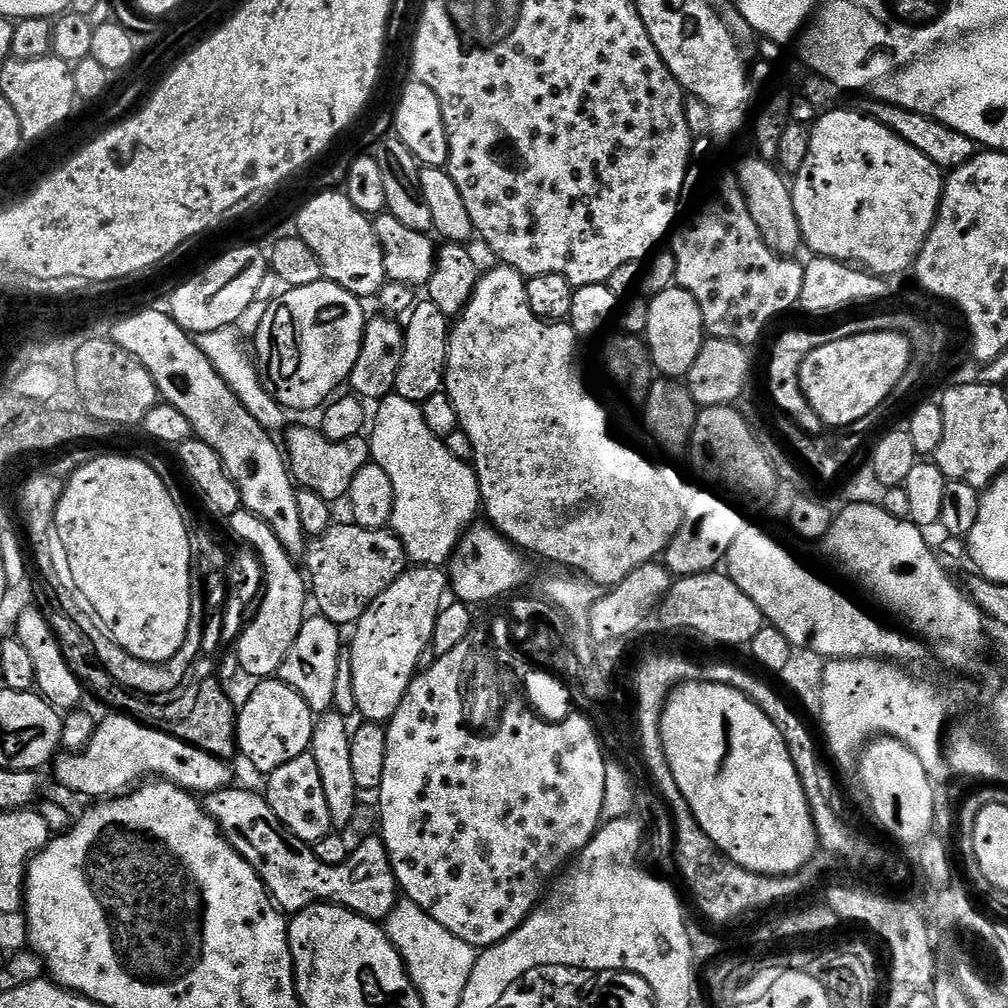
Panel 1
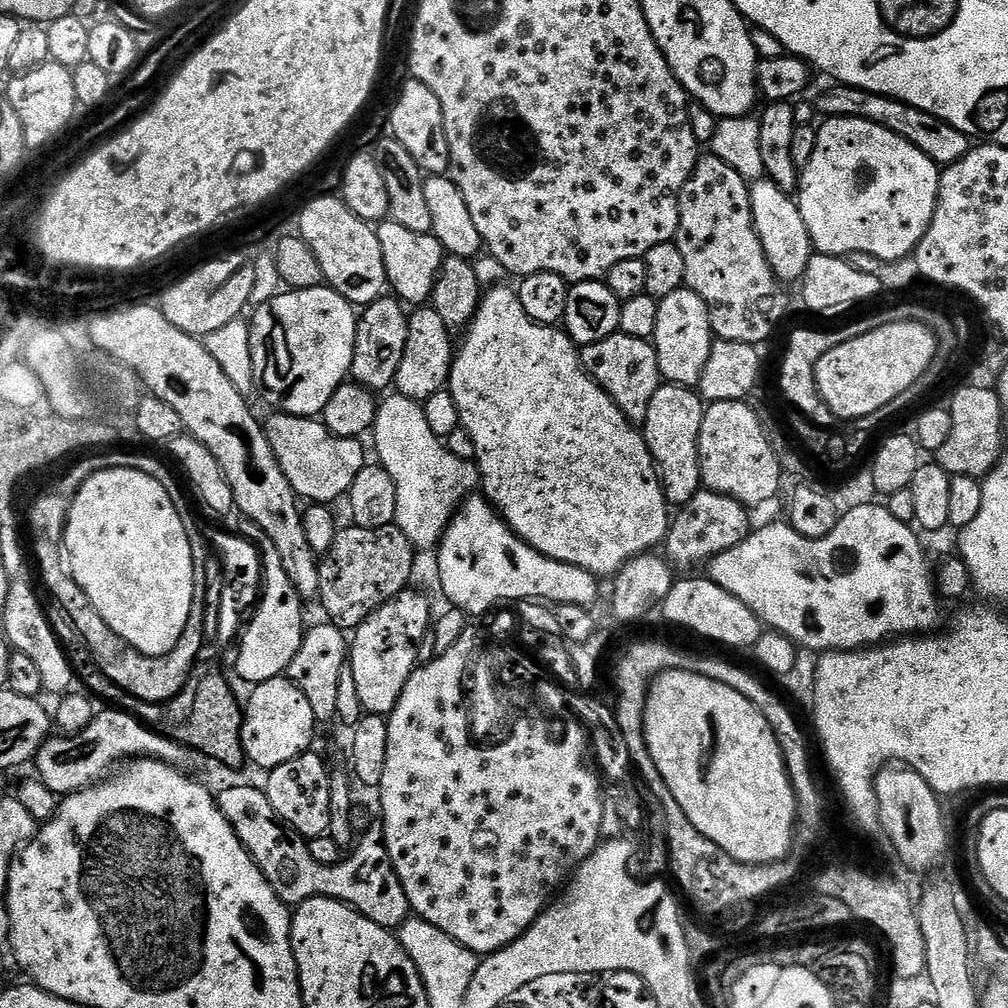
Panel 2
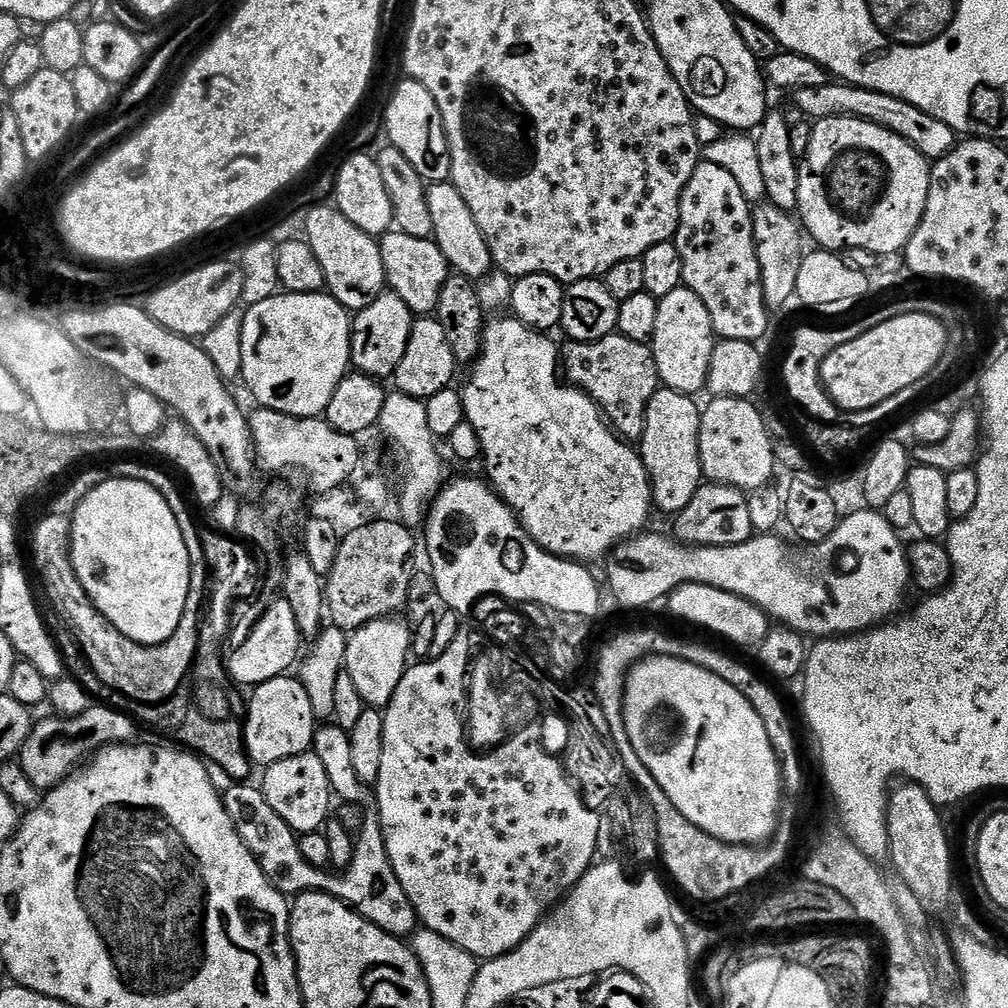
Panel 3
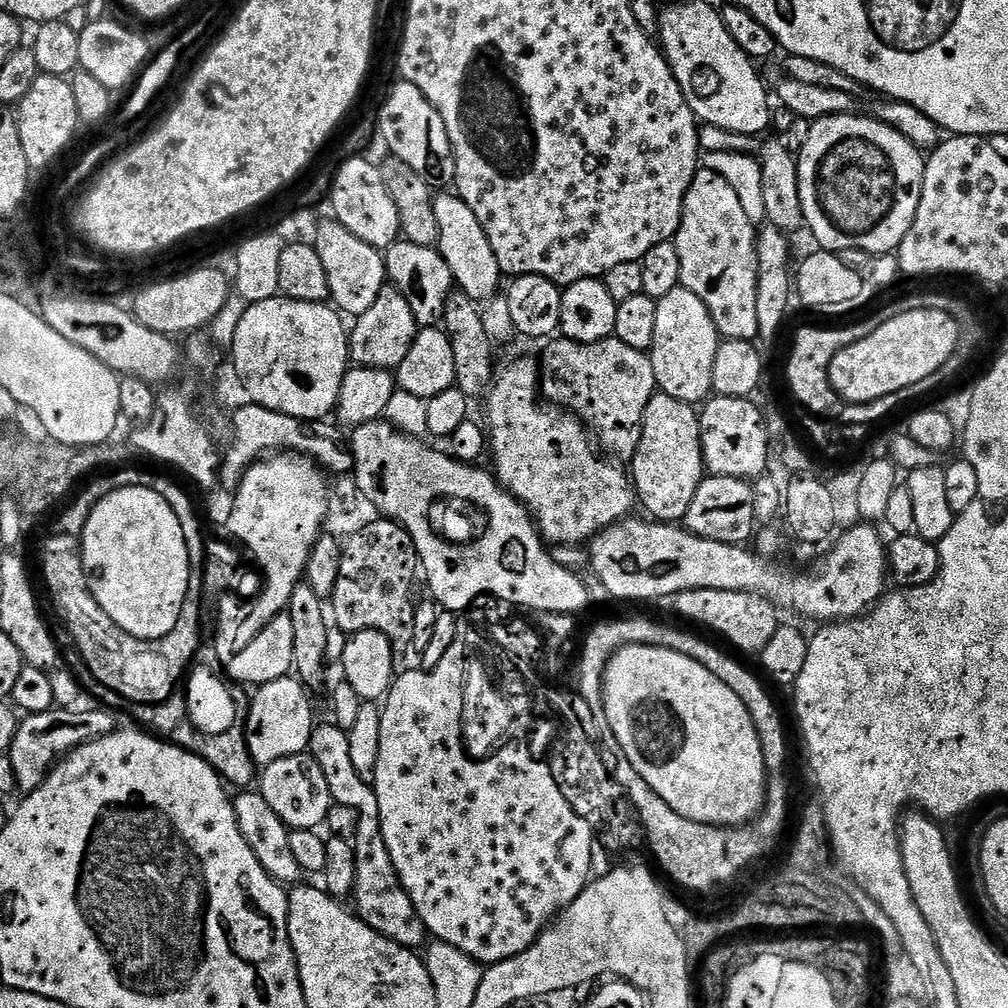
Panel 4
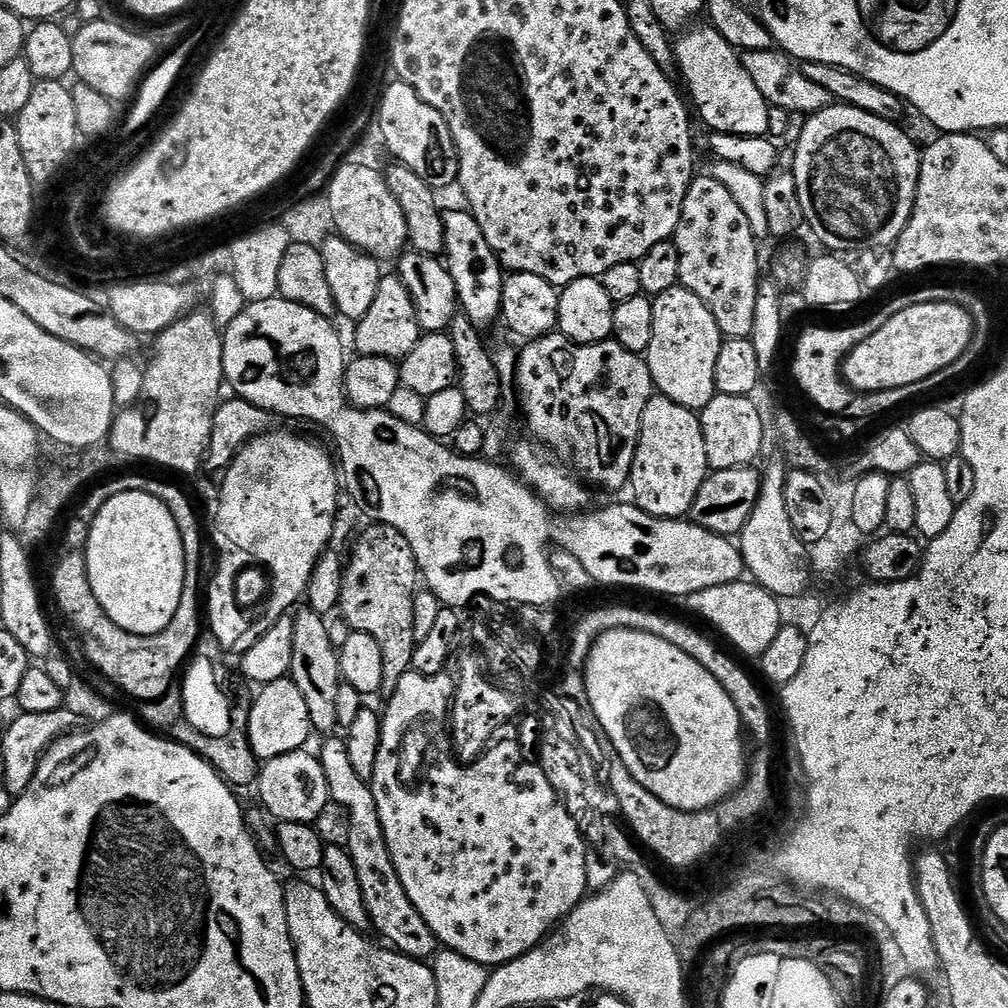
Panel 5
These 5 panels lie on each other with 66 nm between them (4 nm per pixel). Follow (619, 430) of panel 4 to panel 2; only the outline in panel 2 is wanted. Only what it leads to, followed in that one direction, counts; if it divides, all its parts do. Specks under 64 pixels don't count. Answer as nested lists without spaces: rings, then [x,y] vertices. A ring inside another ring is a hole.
[[[618,331],[610,338],[602,338],[602,342],[583,345],[580,362],[594,383],[619,406],[624,417],[631,424],[643,425],[646,410],[650,410],[650,398],[654,398],[662,383],[655,343]]]

